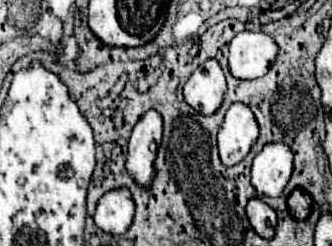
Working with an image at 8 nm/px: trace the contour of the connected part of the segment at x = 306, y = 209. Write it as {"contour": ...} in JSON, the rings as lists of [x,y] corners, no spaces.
{"contour":[[[296,188],[290,198],[288,198],[288,208],[290,208],[290,214],[296,218],[296,220],[306,220],[312,212],[312,198],[306,190],[302,188]]]}

